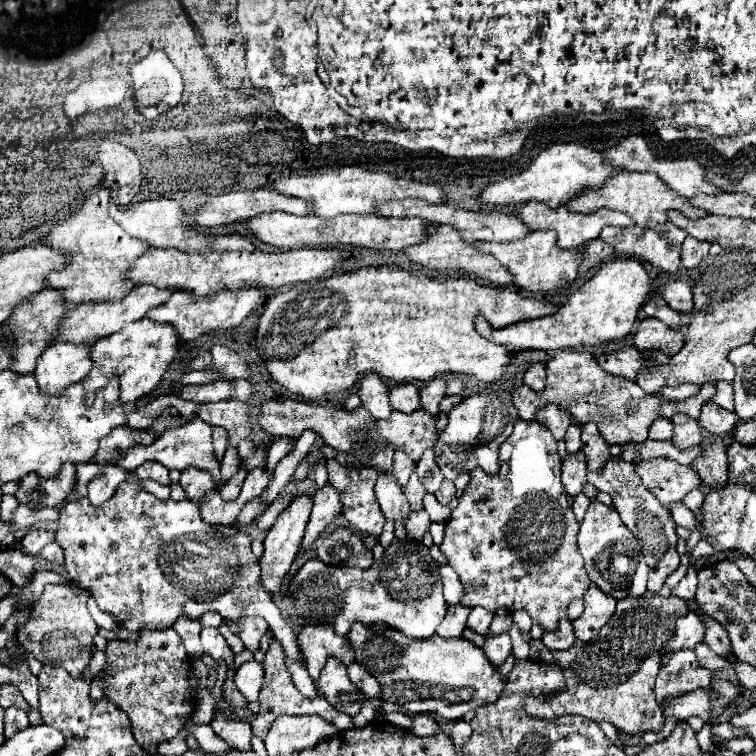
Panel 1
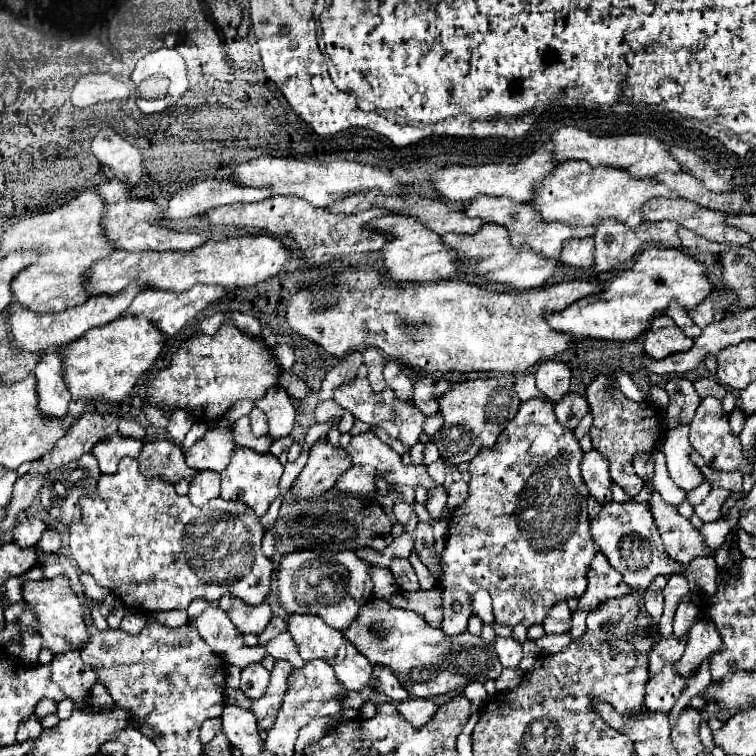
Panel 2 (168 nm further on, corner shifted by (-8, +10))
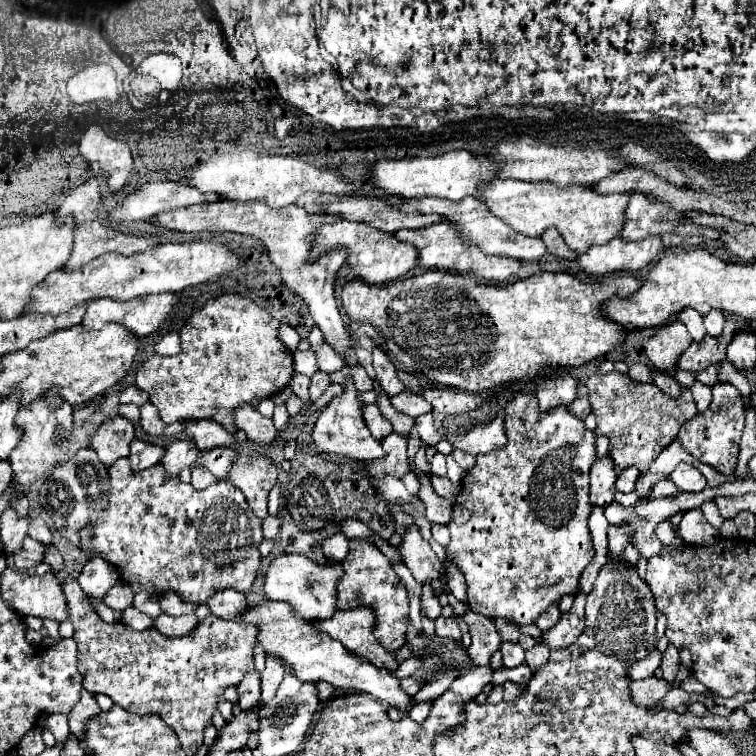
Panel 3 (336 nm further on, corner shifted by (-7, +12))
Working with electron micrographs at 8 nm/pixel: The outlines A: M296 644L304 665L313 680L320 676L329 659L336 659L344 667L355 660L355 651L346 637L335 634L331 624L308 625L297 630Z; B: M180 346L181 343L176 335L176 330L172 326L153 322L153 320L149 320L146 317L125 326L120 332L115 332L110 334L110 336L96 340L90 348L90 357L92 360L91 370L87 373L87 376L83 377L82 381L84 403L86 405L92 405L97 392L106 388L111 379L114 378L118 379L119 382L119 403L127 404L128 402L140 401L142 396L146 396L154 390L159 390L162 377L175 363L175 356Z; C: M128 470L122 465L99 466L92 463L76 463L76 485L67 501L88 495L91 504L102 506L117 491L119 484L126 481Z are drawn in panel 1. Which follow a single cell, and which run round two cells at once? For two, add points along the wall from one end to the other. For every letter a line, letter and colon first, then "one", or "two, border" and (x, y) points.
A: one
B: one
C: two, border (104, 467), (86, 486), (87, 494)

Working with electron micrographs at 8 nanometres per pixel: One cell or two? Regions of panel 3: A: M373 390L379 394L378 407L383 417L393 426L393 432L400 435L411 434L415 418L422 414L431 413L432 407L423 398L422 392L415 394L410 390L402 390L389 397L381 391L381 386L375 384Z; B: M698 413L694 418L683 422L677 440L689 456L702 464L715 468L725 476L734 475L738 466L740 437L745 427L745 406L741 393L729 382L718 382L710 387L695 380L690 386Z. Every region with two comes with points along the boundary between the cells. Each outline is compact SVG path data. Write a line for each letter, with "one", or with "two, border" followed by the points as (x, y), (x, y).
A: two, border (390, 397), (389, 402), (397, 411), (406, 413), (414, 419)
B: two, border (711, 387), (712, 397), (705, 410), (698, 413)

